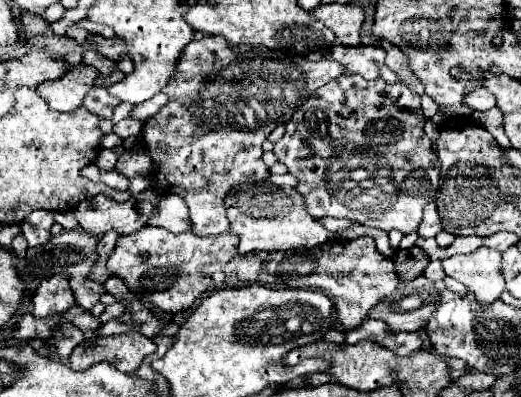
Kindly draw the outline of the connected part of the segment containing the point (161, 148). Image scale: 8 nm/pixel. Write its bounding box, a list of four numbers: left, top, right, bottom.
[141,37,345,235]

